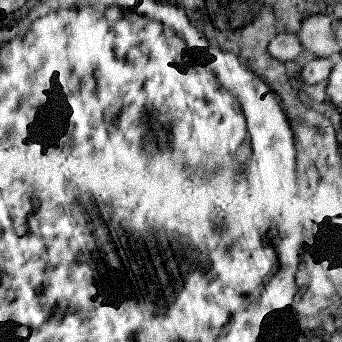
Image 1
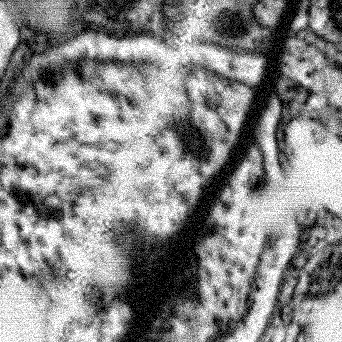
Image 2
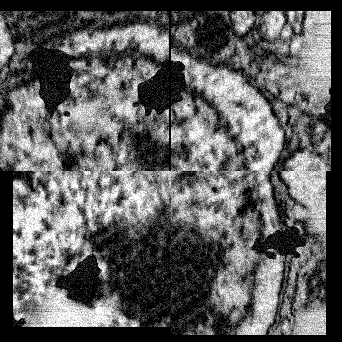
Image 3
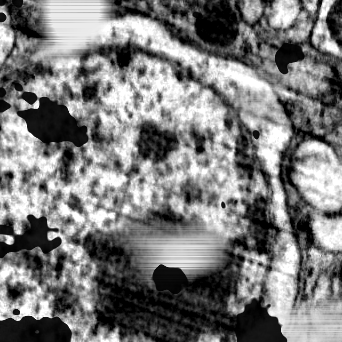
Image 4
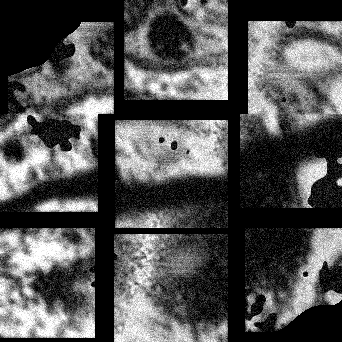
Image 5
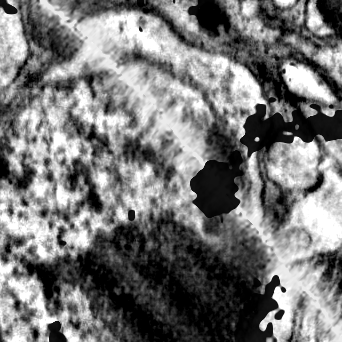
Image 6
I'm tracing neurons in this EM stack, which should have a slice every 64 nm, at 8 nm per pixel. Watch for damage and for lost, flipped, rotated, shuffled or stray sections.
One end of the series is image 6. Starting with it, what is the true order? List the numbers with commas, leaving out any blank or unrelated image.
6, 5, 4, 3, 2, 1

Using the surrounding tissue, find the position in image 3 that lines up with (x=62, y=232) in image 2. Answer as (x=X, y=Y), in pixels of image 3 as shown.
(x=66, y=220)

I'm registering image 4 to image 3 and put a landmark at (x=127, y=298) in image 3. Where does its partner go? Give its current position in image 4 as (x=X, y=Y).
(x=111, y=302)

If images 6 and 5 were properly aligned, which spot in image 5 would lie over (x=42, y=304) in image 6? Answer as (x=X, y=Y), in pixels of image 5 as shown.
(x=69, y=317)

